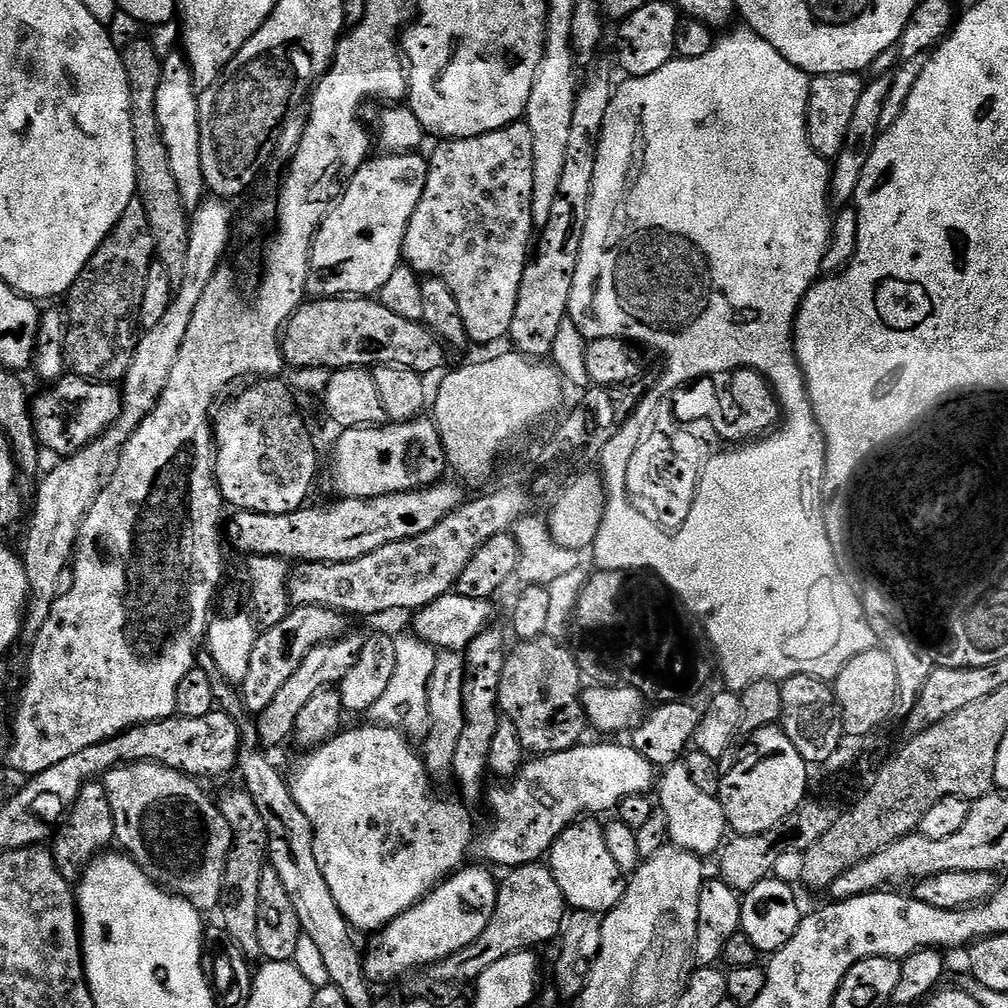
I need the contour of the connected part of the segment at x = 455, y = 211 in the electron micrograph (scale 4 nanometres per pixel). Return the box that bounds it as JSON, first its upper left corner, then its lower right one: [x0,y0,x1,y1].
[403,122,534,344]

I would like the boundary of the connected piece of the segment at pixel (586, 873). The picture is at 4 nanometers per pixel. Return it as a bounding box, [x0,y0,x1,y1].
[550,818,626,914]

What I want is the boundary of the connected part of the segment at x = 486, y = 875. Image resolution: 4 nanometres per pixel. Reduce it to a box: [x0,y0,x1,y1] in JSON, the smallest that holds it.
[363,867,498,985]

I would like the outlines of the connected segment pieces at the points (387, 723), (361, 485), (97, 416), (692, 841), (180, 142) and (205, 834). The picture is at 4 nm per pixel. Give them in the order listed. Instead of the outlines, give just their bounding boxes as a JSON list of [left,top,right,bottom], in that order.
[[366,634,438,741],[332,418,449,498],[31,374,122,458],[658,762,729,858],[156,50,206,210],[102,760,232,914]]

